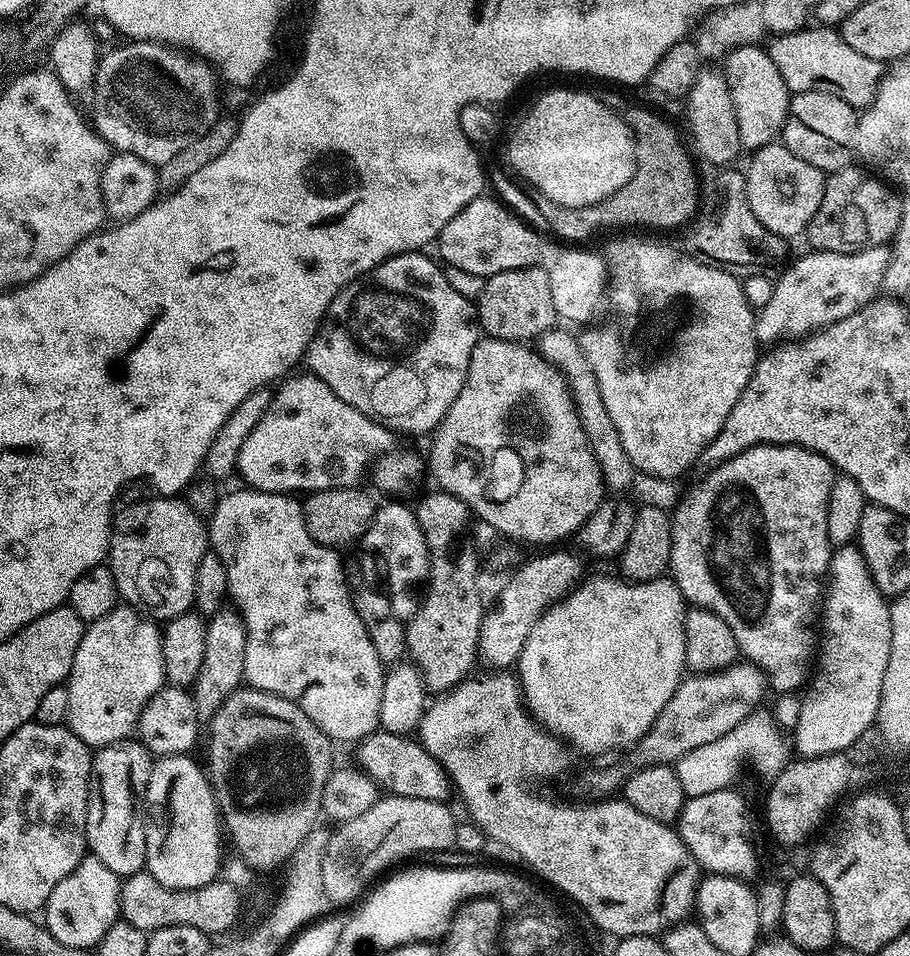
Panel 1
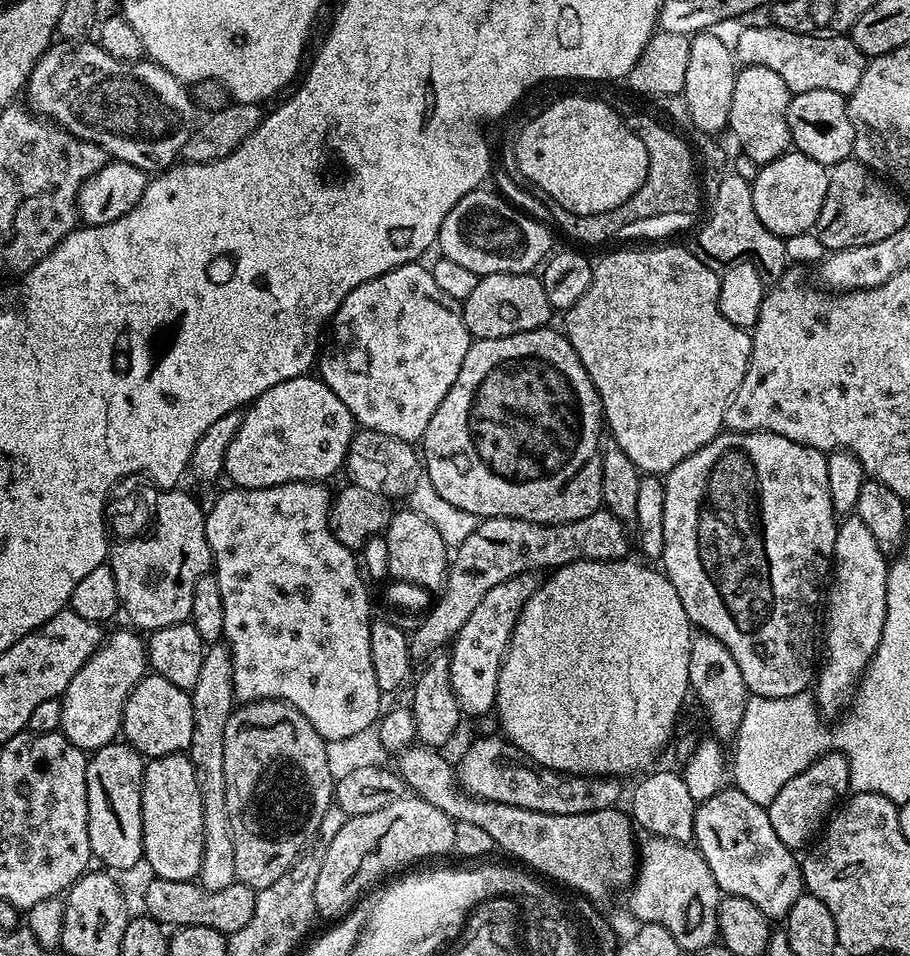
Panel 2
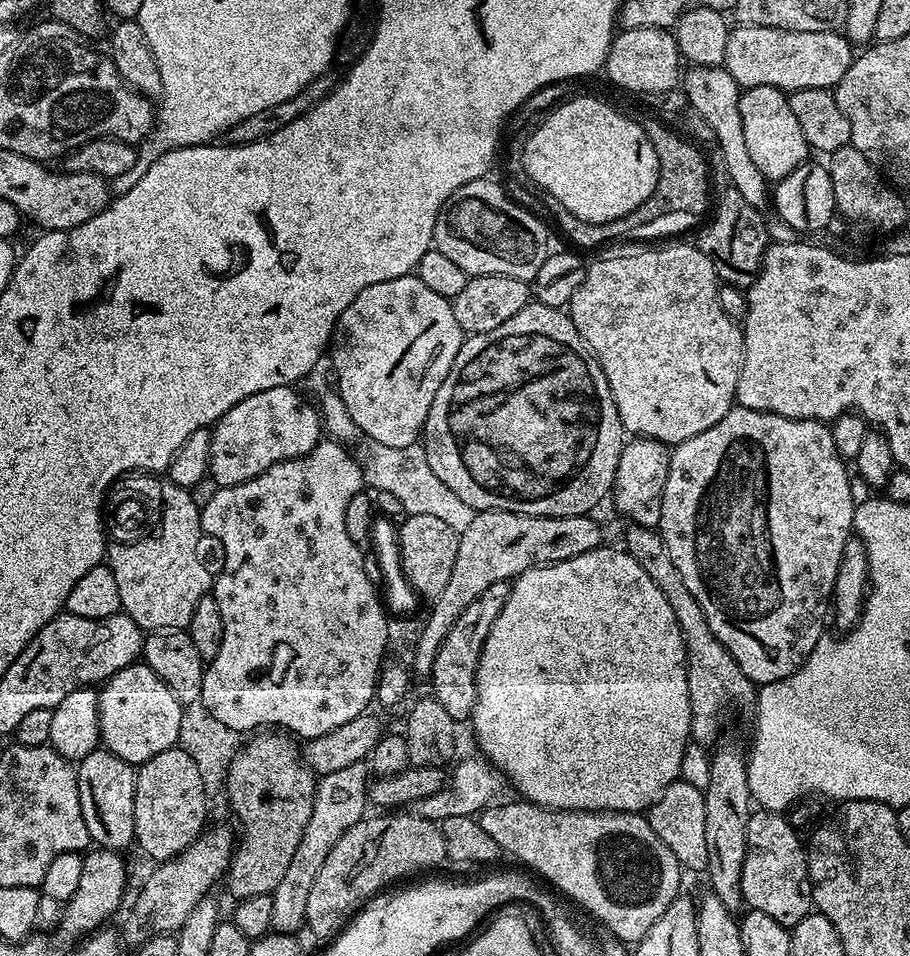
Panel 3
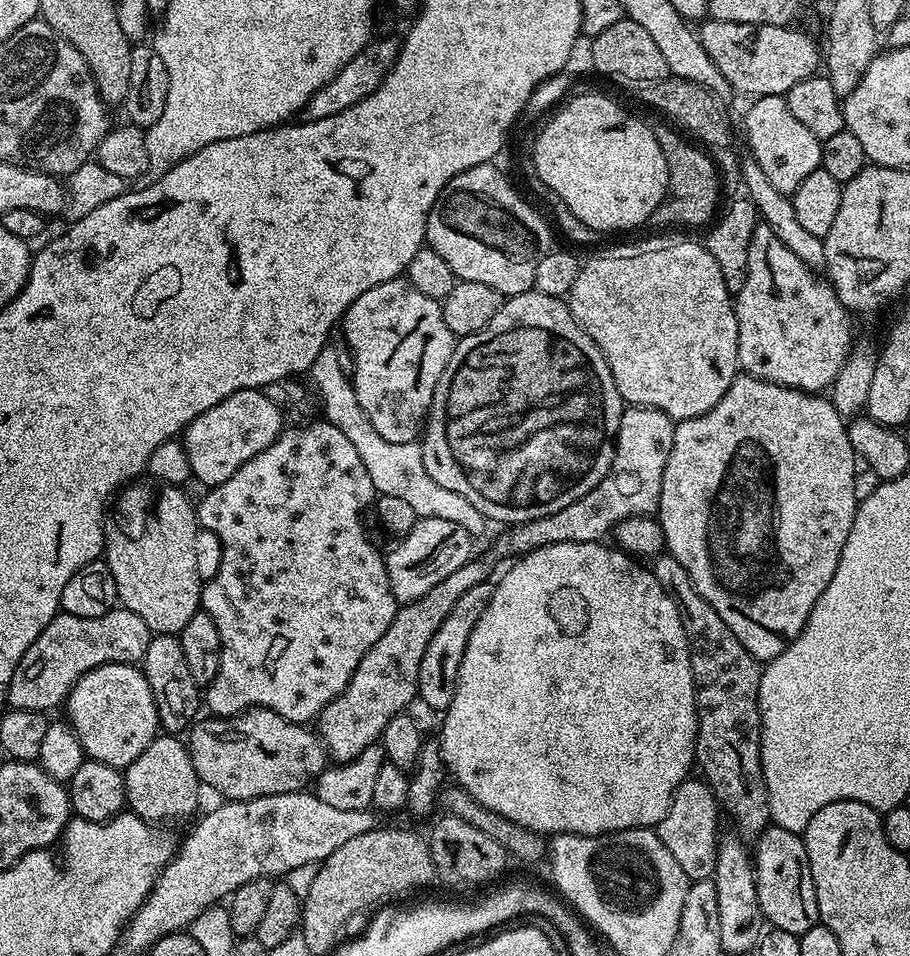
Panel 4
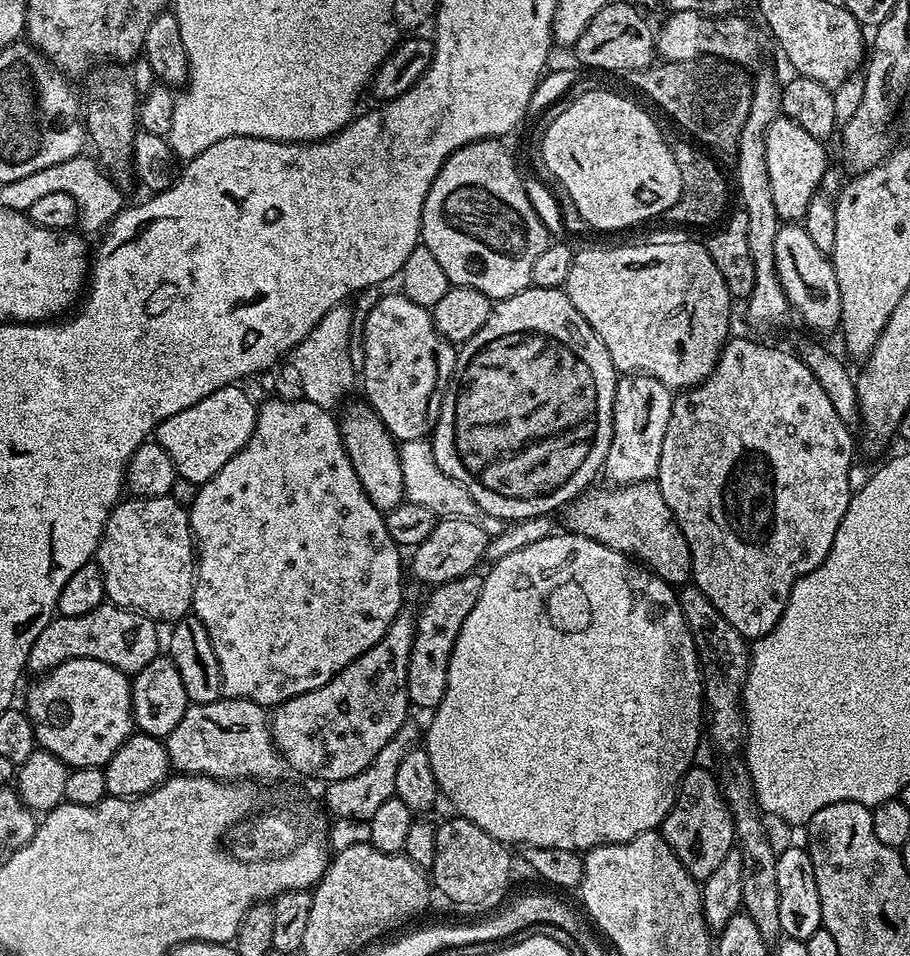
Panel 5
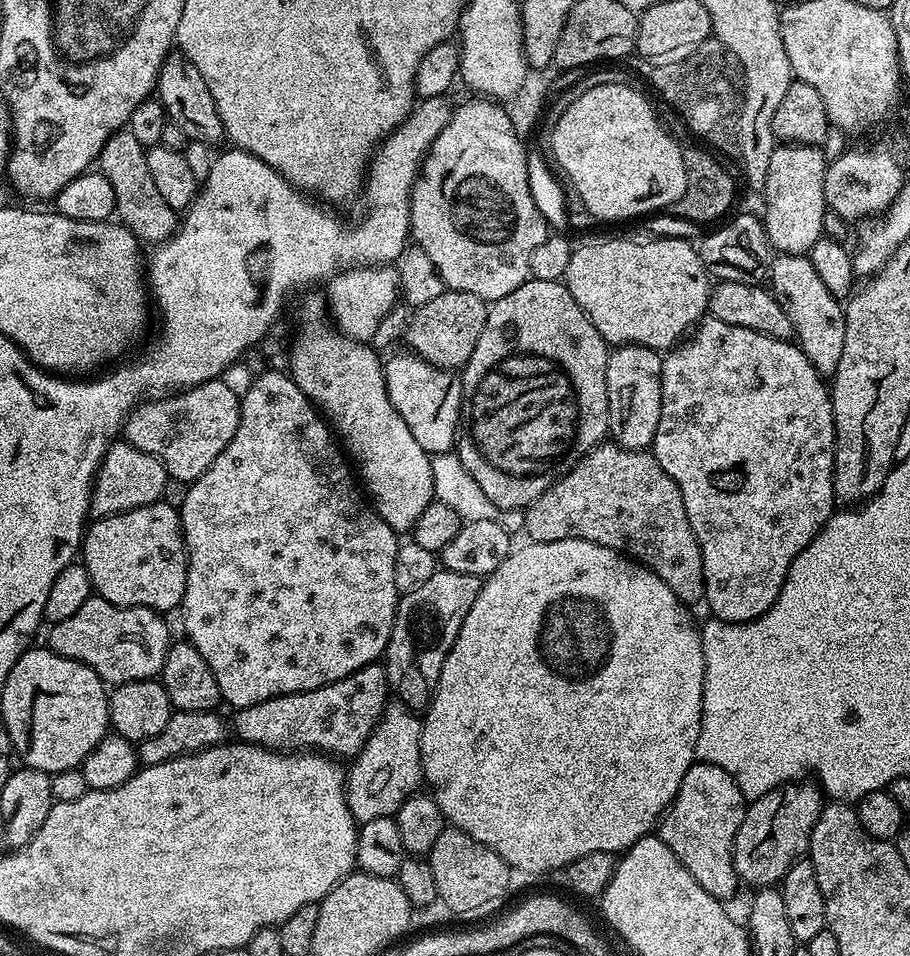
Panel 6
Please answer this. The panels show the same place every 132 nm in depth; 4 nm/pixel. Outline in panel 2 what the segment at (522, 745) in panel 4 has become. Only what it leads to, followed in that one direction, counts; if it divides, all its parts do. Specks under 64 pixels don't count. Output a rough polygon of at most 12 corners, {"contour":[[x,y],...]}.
{"contour":[[575,560],[526,602],[494,716],[531,763],[635,777],[694,625],[663,571]]}

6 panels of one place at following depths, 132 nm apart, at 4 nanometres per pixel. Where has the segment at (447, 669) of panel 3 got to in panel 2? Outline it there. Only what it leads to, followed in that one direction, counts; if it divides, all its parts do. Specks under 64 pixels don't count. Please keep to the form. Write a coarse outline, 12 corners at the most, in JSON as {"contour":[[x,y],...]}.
{"contour":[[523,572],[488,591],[447,655],[465,717],[495,709],[514,626],[536,593]]}

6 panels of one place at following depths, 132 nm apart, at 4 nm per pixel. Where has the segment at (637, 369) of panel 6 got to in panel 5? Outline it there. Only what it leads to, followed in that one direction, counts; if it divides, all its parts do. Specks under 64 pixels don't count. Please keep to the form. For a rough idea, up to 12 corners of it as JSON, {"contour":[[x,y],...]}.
{"contour":[[653,376],[617,379],[613,485],[655,481],[673,389]]}

